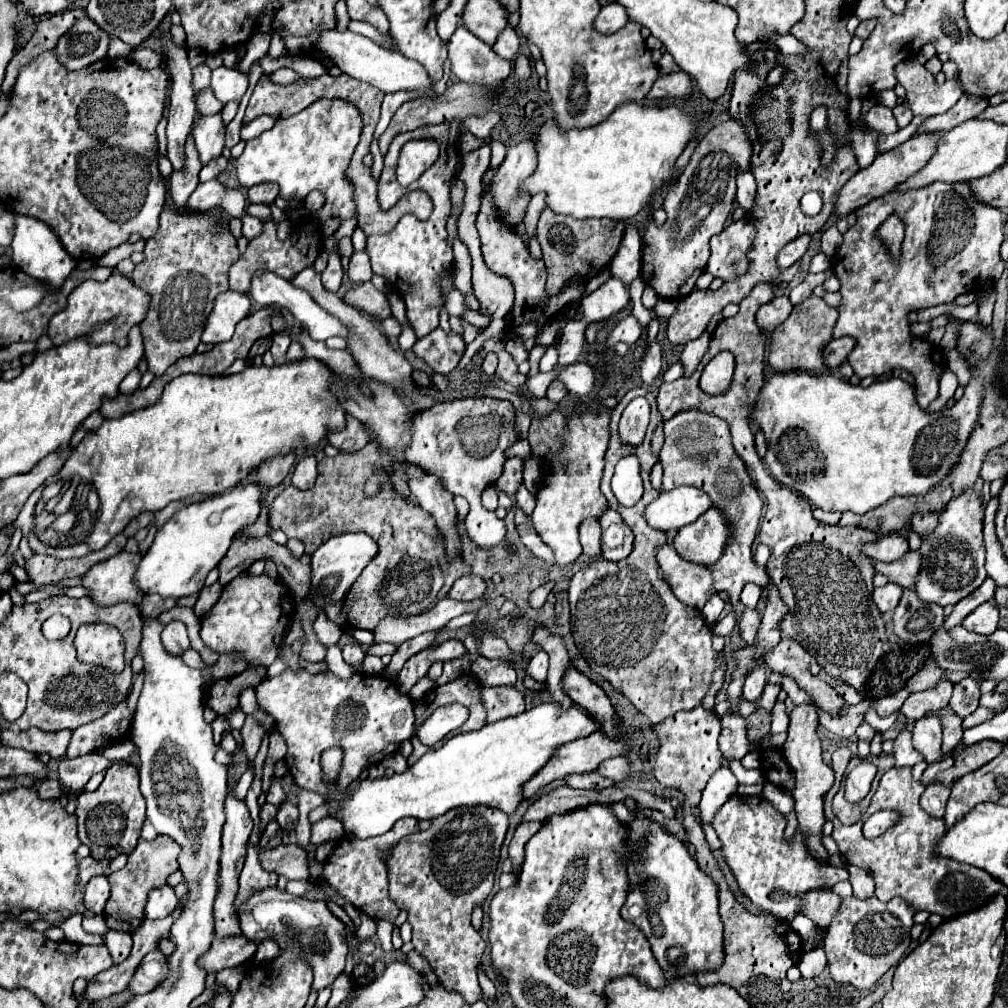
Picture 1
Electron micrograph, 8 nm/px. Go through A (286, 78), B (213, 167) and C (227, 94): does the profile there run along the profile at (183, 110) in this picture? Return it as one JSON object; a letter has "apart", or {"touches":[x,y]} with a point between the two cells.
{"A":"apart","B":"apart","C":"apart"}

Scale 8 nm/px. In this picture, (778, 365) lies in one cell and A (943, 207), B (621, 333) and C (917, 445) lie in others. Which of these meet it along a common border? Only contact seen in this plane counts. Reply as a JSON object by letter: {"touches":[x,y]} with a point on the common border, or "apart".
{"A":{"touches":[835,322]},"B":"apart","C":{"touches":[799,371]}}

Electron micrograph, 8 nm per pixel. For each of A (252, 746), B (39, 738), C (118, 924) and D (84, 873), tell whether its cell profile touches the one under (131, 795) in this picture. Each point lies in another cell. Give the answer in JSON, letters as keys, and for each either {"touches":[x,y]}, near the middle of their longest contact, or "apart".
{"A":"apart","B":"apart","C":{"touches":[135,847]},"D":{"touches":[99,859]}}

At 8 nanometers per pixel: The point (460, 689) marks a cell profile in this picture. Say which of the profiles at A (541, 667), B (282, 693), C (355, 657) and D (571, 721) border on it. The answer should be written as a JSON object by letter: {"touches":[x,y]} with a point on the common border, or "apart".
{"A":"apart","B":{"touches":[438,708]},"C":"apart","D":{"touches":[478,728]}}

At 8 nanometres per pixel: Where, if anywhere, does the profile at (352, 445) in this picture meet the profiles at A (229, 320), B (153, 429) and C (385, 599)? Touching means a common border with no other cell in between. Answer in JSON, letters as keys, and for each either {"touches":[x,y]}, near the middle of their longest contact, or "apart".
{"A":"apart","B":{"touches":[338,430]},"C":{"touches":[353,452]}}

